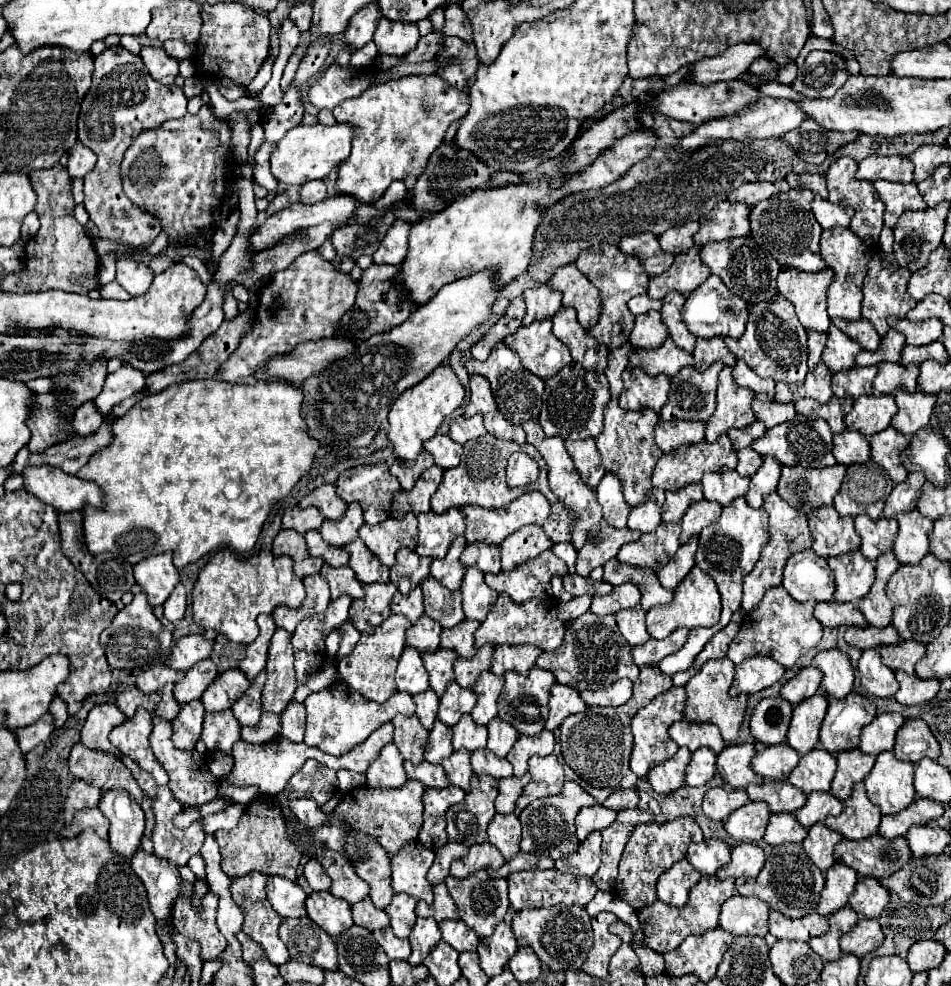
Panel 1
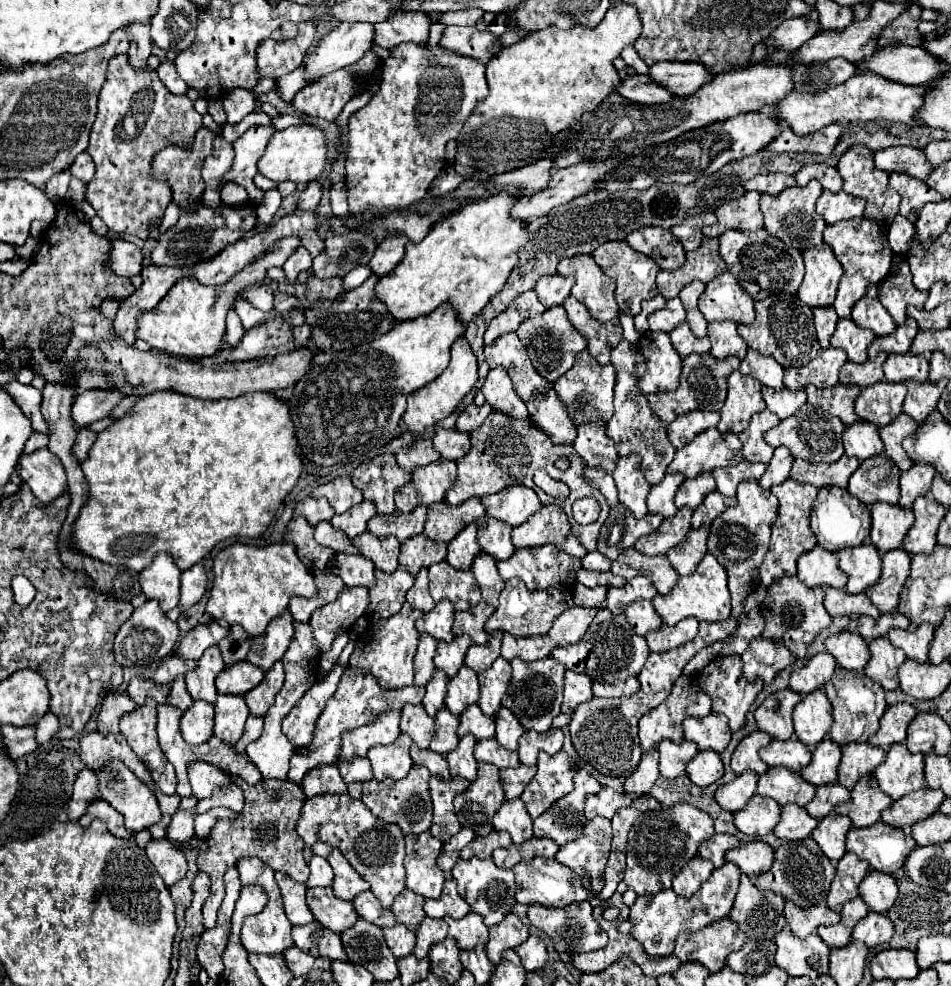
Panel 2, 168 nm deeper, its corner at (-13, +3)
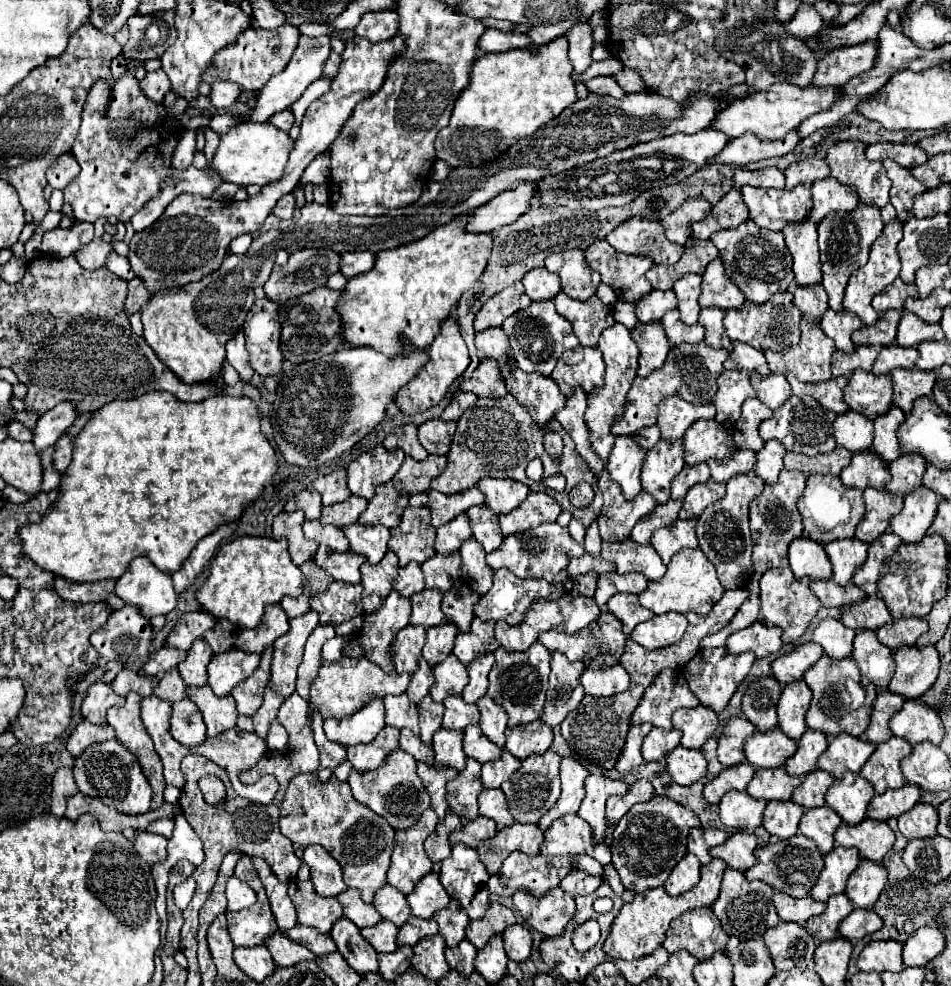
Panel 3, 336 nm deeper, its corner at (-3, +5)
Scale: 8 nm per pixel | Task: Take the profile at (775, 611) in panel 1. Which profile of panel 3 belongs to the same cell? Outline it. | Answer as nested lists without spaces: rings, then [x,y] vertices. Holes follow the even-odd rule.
[[[778,567],[762,575],[760,579],[760,617],[758,621],[766,627],[780,627],[782,641],[794,643],[808,629],[810,621],[820,609],[820,601],[810,591],[810,579],[796,579],[790,567]]]

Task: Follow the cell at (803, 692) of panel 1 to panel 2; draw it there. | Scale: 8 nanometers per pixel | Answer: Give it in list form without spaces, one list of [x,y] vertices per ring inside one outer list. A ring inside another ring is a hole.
[[[828,651],[818,653],[804,667],[790,675],[790,687],[800,695],[808,695],[816,689],[822,689],[826,681],[832,677],[834,669],[836,669],[834,657]]]

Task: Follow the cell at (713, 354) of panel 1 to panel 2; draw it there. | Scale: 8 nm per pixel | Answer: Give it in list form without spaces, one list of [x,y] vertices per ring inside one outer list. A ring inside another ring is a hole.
[[[714,321],[714,323],[708,323],[708,337],[712,341],[710,353],[716,359],[724,359],[724,357],[730,357],[730,355],[736,355],[736,357],[742,359],[742,355],[746,355],[748,345],[738,335],[734,321]]]

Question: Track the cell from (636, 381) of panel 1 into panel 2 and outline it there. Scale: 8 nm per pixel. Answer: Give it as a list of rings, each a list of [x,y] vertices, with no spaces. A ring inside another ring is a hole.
[[[642,333],[640,349],[646,359],[646,375],[640,379],[640,389],[644,395],[676,389],[680,383],[682,359],[674,351],[668,333]]]

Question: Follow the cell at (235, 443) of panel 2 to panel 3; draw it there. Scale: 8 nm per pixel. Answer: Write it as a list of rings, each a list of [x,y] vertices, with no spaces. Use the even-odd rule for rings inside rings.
[[[152,391],[152,393],[144,393],[142,397],[128,399],[128,401],[116,399],[108,405],[104,405],[102,409],[98,409],[92,415],[92,419],[88,421],[88,425],[74,437],[72,463],[62,473],[60,497],[48,509],[48,513],[44,513],[40,525],[26,525],[24,529],[20,529],[20,537],[22,537],[22,543],[24,543],[24,553],[34,563],[38,563],[42,569],[50,569],[54,575],[60,575],[60,577],[66,577],[66,579],[78,581],[78,583],[90,583],[90,581],[108,579],[108,577],[118,579],[128,569],[128,563],[138,555],[148,557],[160,571],[174,573],[182,567],[182,563],[188,559],[190,551],[194,549],[194,545],[202,537],[216,531],[224,523],[238,521],[242,517],[244,509],[250,507],[256,499],[262,497],[264,487],[272,481],[276,469],[278,469],[276,451],[268,443],[266,435],[260,431],[260,411],[256,409],[254,401],[248,399],[248,397],[216,395],[216,397],[208,397],[206,401],[200,401],[200,403],[186,403],[186,401],[180,401],[180,399],[172,397],[166,391]]]

